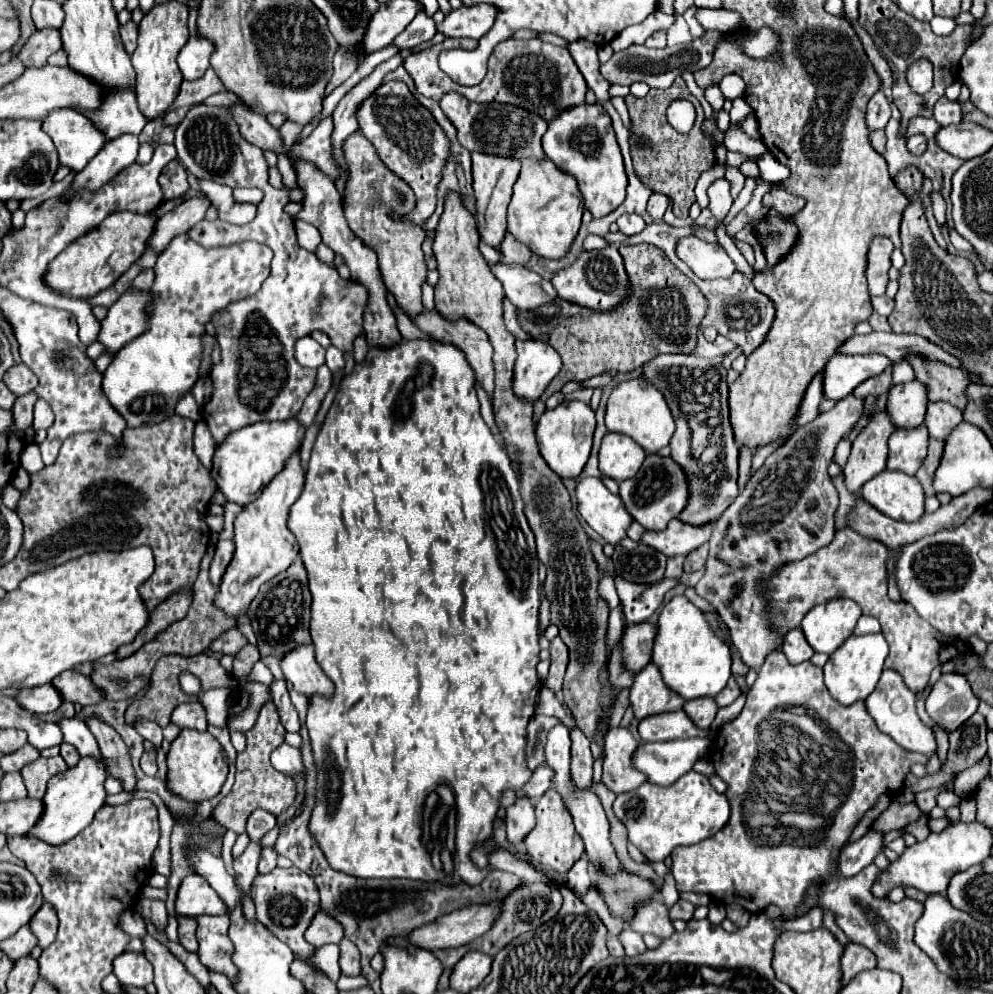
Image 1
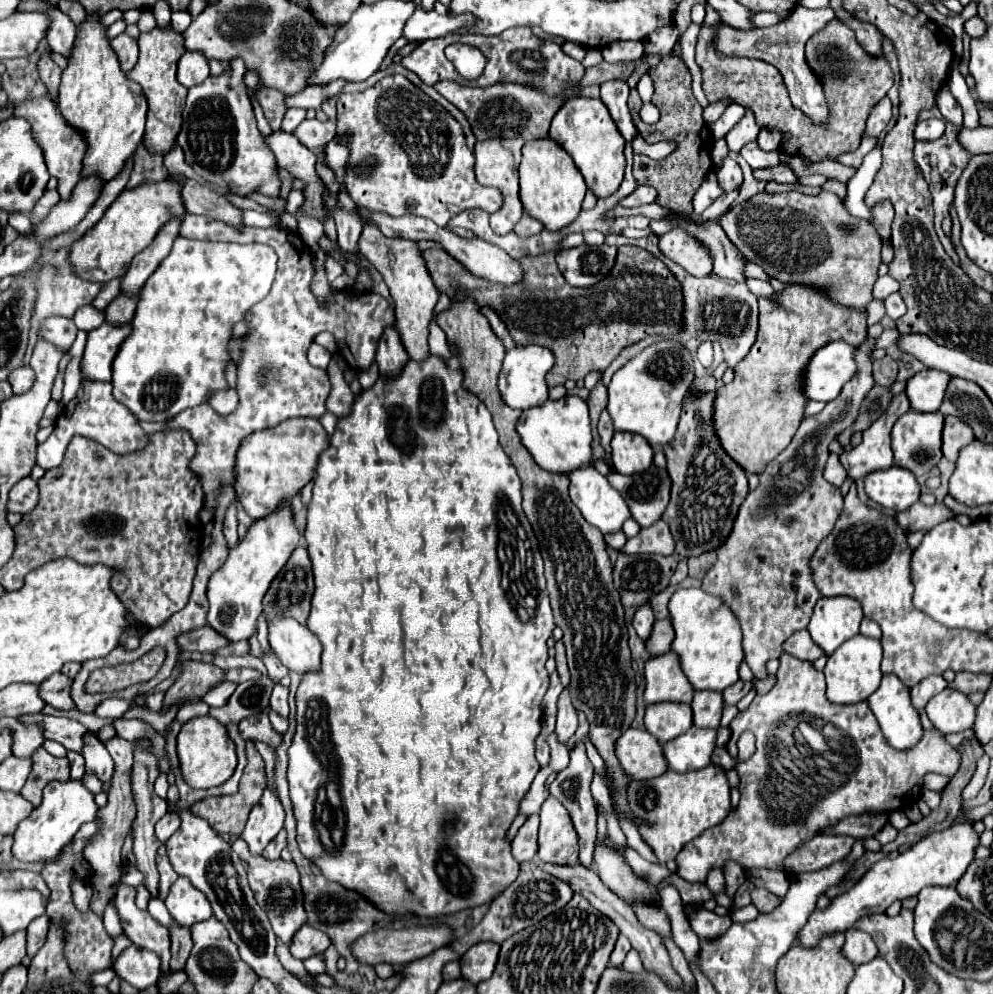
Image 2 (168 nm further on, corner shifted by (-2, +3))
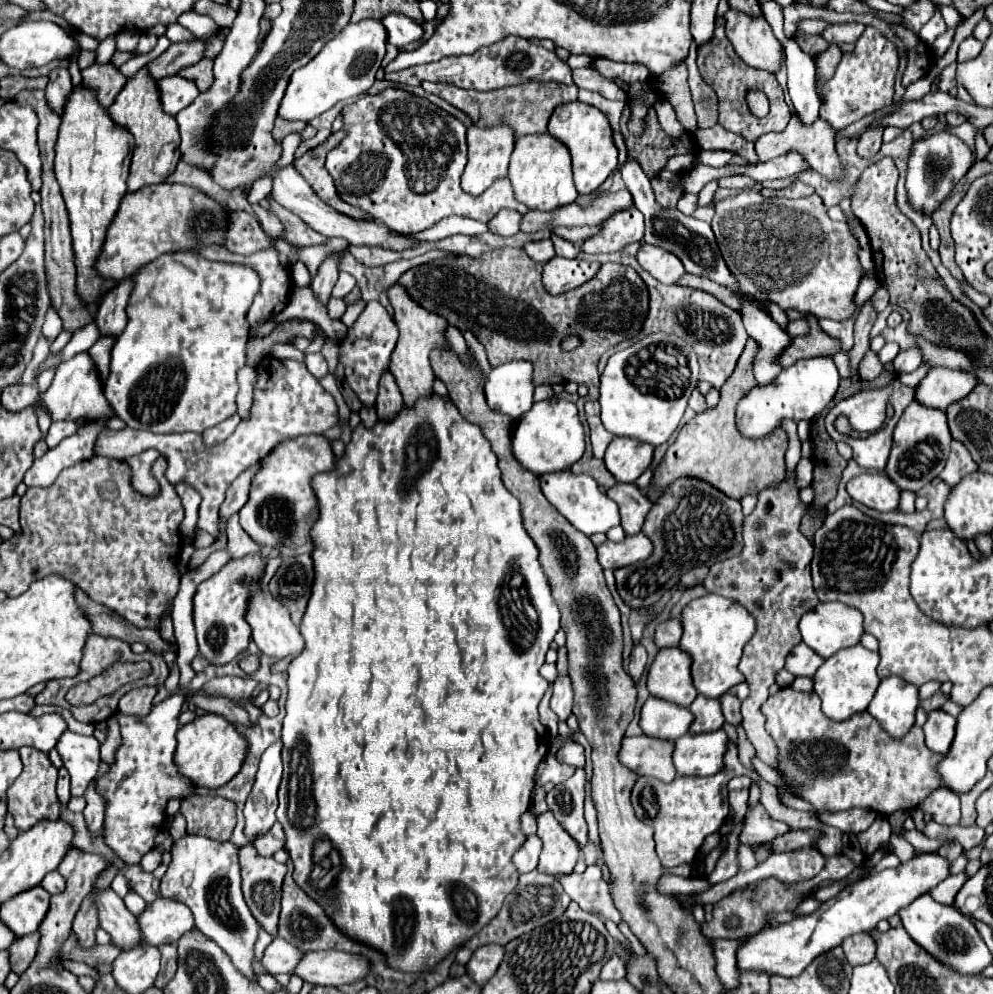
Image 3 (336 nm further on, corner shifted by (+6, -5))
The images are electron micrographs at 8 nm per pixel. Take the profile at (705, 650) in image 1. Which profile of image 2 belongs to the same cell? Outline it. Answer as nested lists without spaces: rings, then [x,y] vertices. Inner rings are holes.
[[[677,589],[669,601],[669,613],[675,627],[673,651],[681,657],[681,667],[695,687],[723,691],[725,687],[739,681],[739,665],[743,661],[741,627],[729,605],[703,589]]]

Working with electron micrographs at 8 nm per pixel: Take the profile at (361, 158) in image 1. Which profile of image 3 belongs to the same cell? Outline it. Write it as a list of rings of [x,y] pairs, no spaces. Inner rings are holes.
[[[395,283],[395,285],[391,285],[387,289],[387,297],[389,297],[389,303],[395,309],[393,319],[395,319],[397,327],[399,327],[399,341],[397,341],[395,351],[391,355],[389,371],[393,373],[399,389],[401,389],[403,401],[407,405],[411,405],[411,403],[417,401],[417,397],[425,397],[425,395],[429,395],[433,391],[431,385],[433,385],[435,375],[433,375],[433,369],[429,365],[429,351],[435,349],[435,347],[447,347],[445,337],[443,337],[447,321],[441,315],[437,315],[433,311],[427,311],[421,305],[417,305],[409,297],[407,289],[403,285],[399,285],[399,283]]]

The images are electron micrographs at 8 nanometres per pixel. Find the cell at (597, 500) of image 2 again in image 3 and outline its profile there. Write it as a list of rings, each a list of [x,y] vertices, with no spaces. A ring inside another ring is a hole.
[[[557,471],[541,477],[543,495],[555,505],[555,509],[581,533],[607,533],[611,527],[619,525],[619,509],[613,499],[599,491],[599,485],[589,475],[573,475],[571,471]]]

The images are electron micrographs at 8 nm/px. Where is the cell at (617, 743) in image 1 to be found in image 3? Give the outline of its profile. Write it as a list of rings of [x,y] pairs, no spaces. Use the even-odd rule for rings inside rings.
[[[625,737],[619,751],[619,761],[637,775],[655,777],[669,783],[677,777],[671,761],[673,743],[665,743],[653,737]]]

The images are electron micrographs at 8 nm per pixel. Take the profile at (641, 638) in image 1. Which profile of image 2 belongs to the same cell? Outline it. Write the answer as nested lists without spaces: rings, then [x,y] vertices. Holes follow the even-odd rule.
[[[671,619],[655,621],[653,633],[645,641],[649,653],[651,655],[663,655],[663,653],[667,653],[671,649],[671,643],[673,643],[673,625],[671,625]]]

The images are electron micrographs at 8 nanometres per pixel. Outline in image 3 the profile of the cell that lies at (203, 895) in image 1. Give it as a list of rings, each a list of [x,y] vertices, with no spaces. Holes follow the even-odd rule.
[[[159,897],[147,905],[145,913],[141,913],[137,919],[145,941],[155,947],[161,943],[177,943],[181,935],[193,929],[193,913],[189,913],[189,907],[181,901],[165,897]]]

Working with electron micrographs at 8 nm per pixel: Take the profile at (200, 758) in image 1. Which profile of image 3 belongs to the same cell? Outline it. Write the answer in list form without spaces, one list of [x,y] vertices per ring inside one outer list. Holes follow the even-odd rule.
[[[207,713],[197,717],[189,725],[179,727],[177,731],[177,749],[175,749],[175,765],[183,777],[187,777],[193,785],[217,789],[231,781],[241,769],[245,757],[245,739],[235,731],[235,727],[223,717],[215,713]]]

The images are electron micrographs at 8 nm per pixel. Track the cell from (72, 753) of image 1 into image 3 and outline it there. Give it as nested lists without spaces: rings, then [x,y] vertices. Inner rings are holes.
[[[65,767],[59,769],[59,781],[57,781],[57,797],[61,801],[61,809],[67,807],[67,801],[69,801],[69,773]]]

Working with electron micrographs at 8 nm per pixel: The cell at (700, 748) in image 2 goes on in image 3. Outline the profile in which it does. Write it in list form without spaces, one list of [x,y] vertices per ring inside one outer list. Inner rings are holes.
[[[711,731],[699,735],[683,735],[675,741],[673,765],[677,775],[715,775],[723,767],[723,753],[727,745],[725,731]]]

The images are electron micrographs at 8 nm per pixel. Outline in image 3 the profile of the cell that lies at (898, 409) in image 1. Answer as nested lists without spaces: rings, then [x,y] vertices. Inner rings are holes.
[[[943,367],[931,369],[915,389],[915,401],[929,409],[945,411],[949,403],[965,397],[975,387],[975,377]]]

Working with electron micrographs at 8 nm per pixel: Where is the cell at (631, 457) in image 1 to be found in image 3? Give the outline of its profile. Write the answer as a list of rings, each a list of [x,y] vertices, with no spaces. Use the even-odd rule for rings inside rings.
[[[615,437],[605,451],[605,467],[621,483],[633,483],[653,461],[653,447],[649,443]]]

